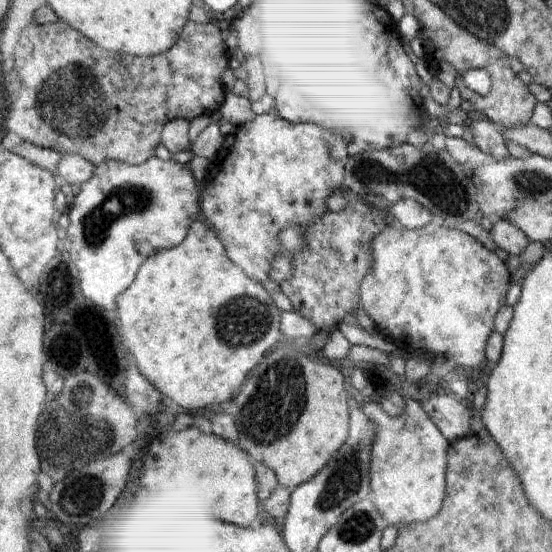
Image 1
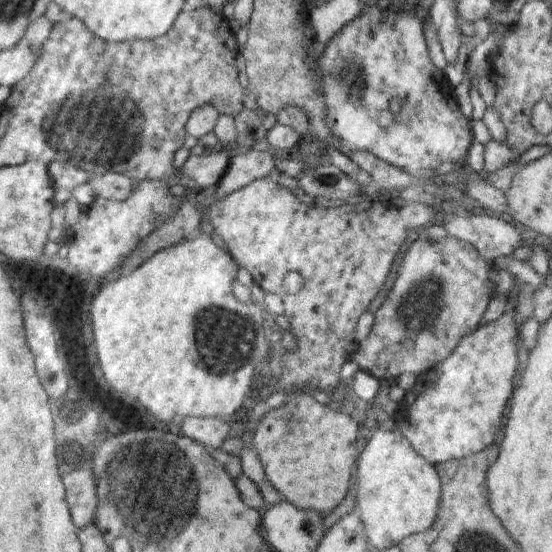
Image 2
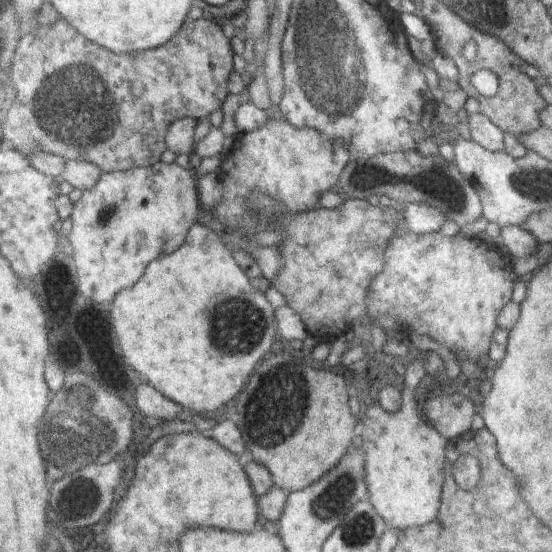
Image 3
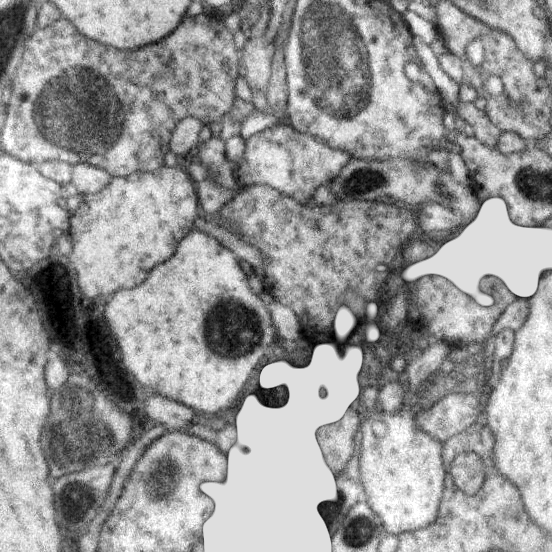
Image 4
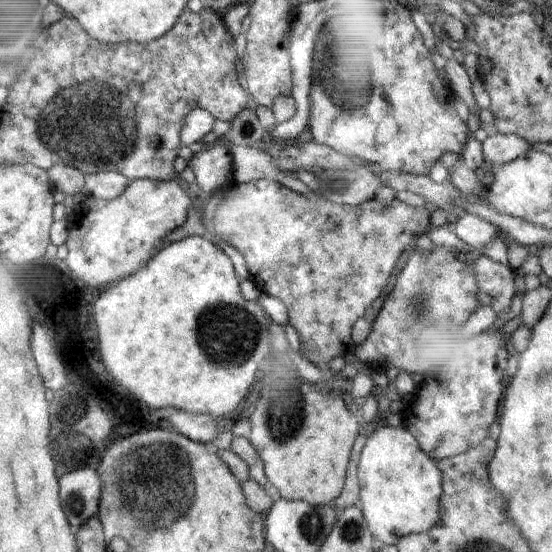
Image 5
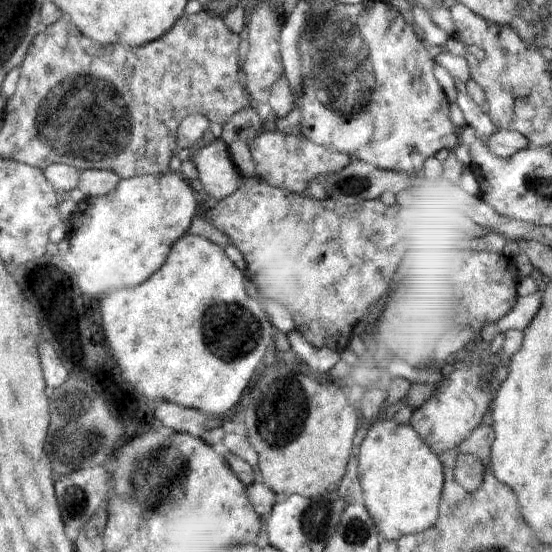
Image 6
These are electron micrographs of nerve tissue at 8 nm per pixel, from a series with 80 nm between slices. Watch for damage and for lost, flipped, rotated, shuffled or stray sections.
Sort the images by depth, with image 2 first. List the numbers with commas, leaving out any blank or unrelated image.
2, 5, 6, 4, 3, 1

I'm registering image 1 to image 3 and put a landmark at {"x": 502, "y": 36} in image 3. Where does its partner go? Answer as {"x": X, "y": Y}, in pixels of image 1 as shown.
{"x": 502, "y": 36}

